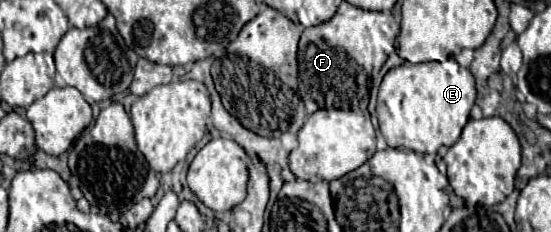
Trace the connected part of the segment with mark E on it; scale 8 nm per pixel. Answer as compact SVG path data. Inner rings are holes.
M445 60L443 64L439 62L425 62L425 64L401 64L397 68L391 68L379 88L379 100L377 100L377 120L379 120L379 130L385 138L385 142L391 148L405 148L413 152L423 152L423 154L435 154L441 146L453 146L461 130L470 117L471 108L475 104L477 91L475 78L467 68L461 68L455 60Z

